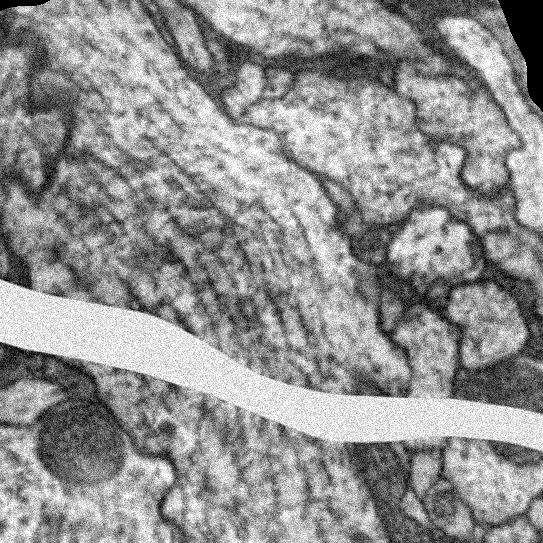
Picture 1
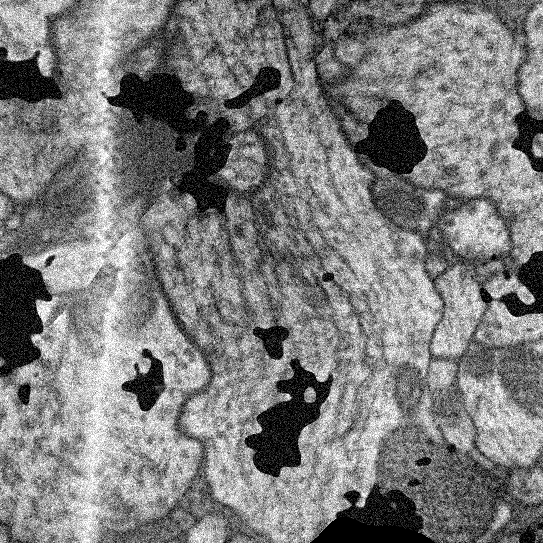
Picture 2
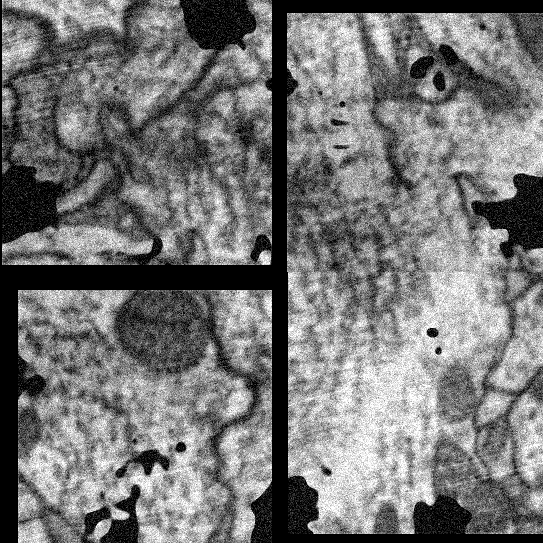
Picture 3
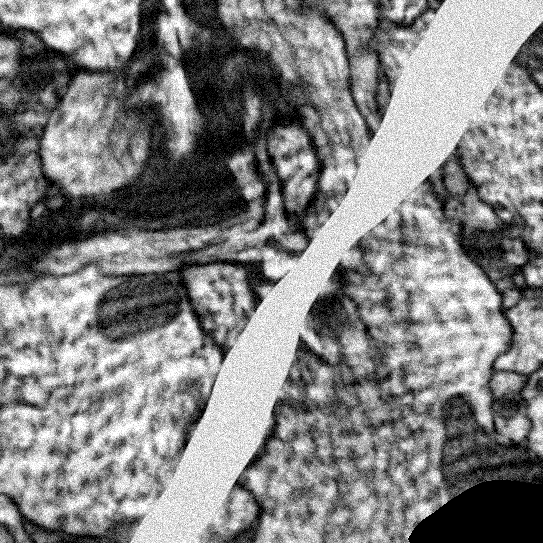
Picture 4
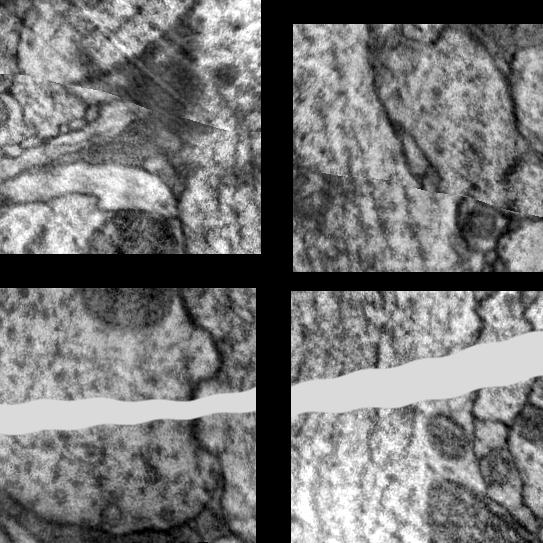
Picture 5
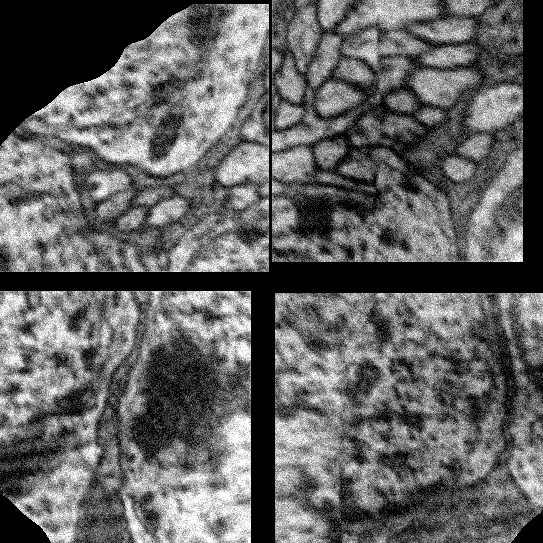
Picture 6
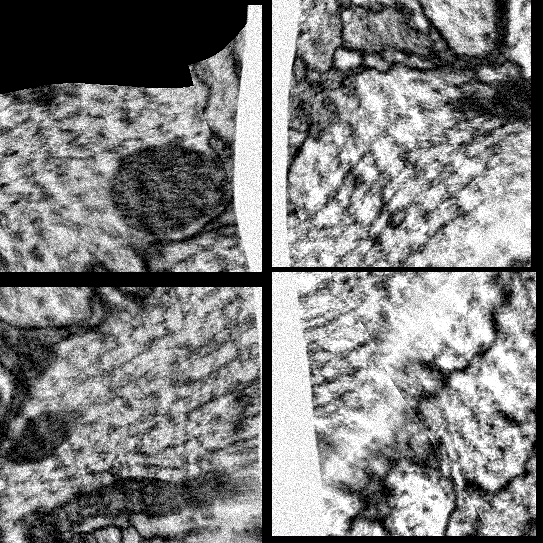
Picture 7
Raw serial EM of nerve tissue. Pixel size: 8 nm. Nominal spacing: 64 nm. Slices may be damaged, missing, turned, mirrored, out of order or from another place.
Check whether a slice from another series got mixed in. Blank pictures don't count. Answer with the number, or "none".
6

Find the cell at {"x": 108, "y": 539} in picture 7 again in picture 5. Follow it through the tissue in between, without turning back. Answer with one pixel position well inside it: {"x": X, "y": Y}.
{"x": 489, "y": 434}

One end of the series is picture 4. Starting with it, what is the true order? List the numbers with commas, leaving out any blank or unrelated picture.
4, 2, 5, 3, 1, 7

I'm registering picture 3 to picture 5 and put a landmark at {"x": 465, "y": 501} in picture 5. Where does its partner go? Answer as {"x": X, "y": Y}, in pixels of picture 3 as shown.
{"x": 463, "y": 465}

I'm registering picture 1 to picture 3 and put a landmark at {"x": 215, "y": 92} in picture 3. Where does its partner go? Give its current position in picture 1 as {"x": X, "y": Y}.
{"x": 93, "y": 145}

